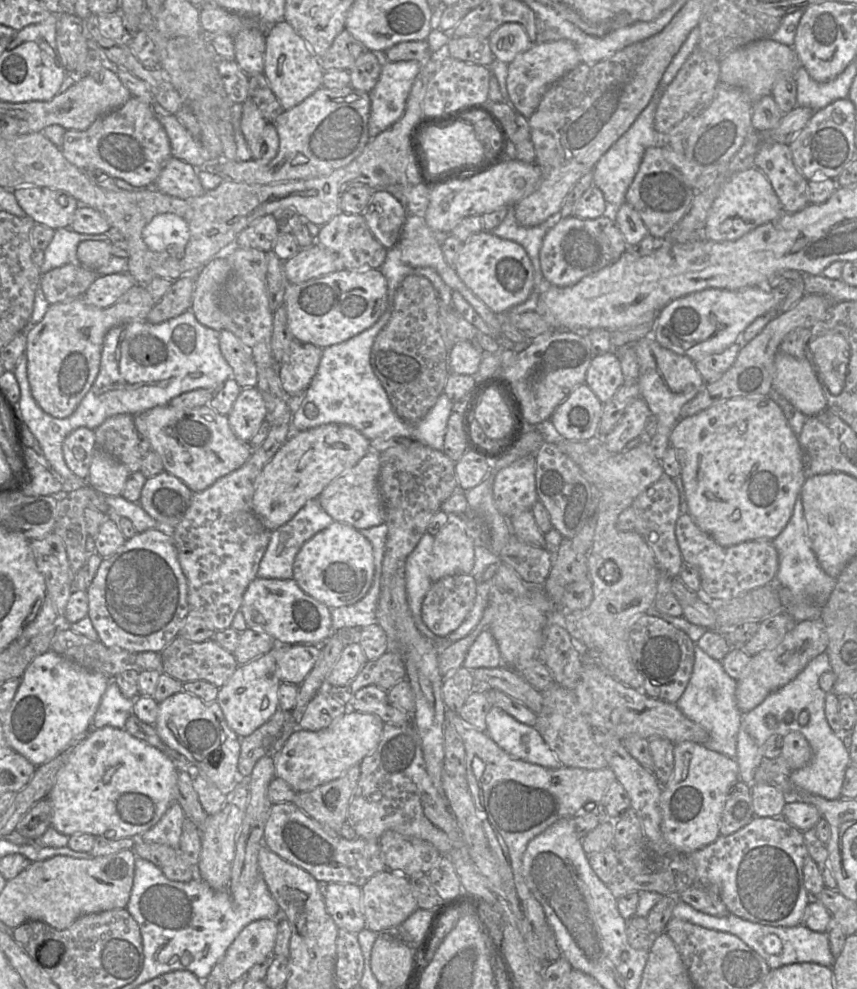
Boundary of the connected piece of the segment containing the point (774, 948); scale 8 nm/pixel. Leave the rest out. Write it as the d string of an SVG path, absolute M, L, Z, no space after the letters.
M679 900L674 907L672 917L688 921L701 927L733 934L765 959L771 969L793 963L812 962L826 967L832 967L835 957L829 946L828 933L812 931L805 925L794 927L774 927L754 923L729 913L724 917L714 917L694 909L689 904Z

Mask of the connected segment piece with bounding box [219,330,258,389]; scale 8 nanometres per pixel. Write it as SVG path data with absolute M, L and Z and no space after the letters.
M230 331L219 332L220 351L233 370L232 378L242 388L256 387L258 382L257 366L249 350Z

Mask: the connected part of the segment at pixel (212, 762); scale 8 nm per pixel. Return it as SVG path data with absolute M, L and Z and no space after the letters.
M180 691L158 704L153 725L161 740L182 755L193 766L196 773L203 775L223 793L228 793L237 782L240 737L226 723L219 704L205 702L198 696Z

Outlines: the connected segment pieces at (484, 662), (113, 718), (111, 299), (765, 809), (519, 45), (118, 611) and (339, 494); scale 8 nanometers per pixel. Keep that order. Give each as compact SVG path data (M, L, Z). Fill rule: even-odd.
M488 629L483 630L469 648L463 667L467 669L496 668L503 665L497 643Z
M112 679L92 719L92 728L112 726L123 729L127 718L132 714L133 702L134 700L122 695L118 685Z
M128 273L101 275L82 296L84 302L99 309L114 305L135 284Z
M754 783L751 787L756 817L783 816L783 809L788 802L788 796L781 787L766 783Z
M515 22L502 24L488 40L494 58L506 64L511 63L532 44L523 26Z
M159 527L136 533L111 556L103 558L93 581L87 588L88 616L100 641L107 647L131 653L161 652L185 624L190 612L188 584L178 560L171 533Z
M370 449L352 468L335 478L318 495L322 509L334 521L348 524L358 530L386 523L386 513L378 485L380 454Z

